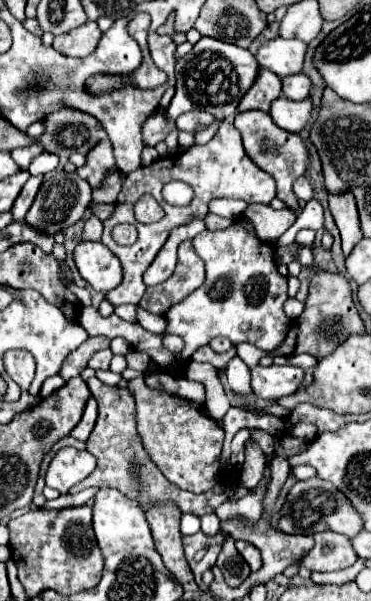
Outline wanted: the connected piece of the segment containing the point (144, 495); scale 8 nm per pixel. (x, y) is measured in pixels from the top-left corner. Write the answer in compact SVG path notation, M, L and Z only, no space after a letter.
M91 377L87 381L87 385L99 403L97 425L95 425L91 437L87 439L87 451L97 457L97 469L87 479L77 483L69 491L71 495L75 495L87 487L113 487L113 489L119 489L123 495L137 499L145 509L149 509L157 501L161 503L161 501L171 499L183 513L195 513L199 517L213 513L223 501L229 499L227 483L217 483L211 491L205 491L201 495L183 491L177 485L169 483L163 477L163 473L151 463L151 459L147 457L147 453L139 441L139 435L135 429L135 397L131 395L131 391L121 389L121 387L109 387L109 385L101 383L97 377Z

